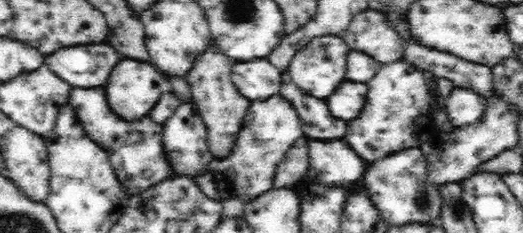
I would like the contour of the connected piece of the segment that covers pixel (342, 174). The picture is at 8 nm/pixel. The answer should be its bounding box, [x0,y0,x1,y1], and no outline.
[308,140,367,186]

